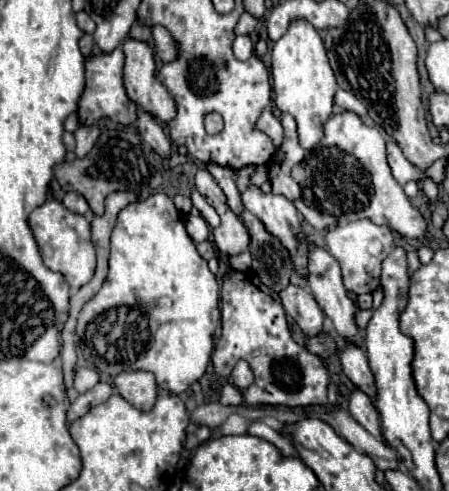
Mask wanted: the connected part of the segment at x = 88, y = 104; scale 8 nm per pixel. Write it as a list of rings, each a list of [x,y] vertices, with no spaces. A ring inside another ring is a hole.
[[[117,47],[111,53],[99,51],[97,55],[91,55],[85,63],[85,91],[79,99],[79,123],[81,125],[93,125],[99,119],[107,117],[119,125],[133,125],[137,121],[137,105],[127,97],[125,85],[123,85],[123,51]]]

